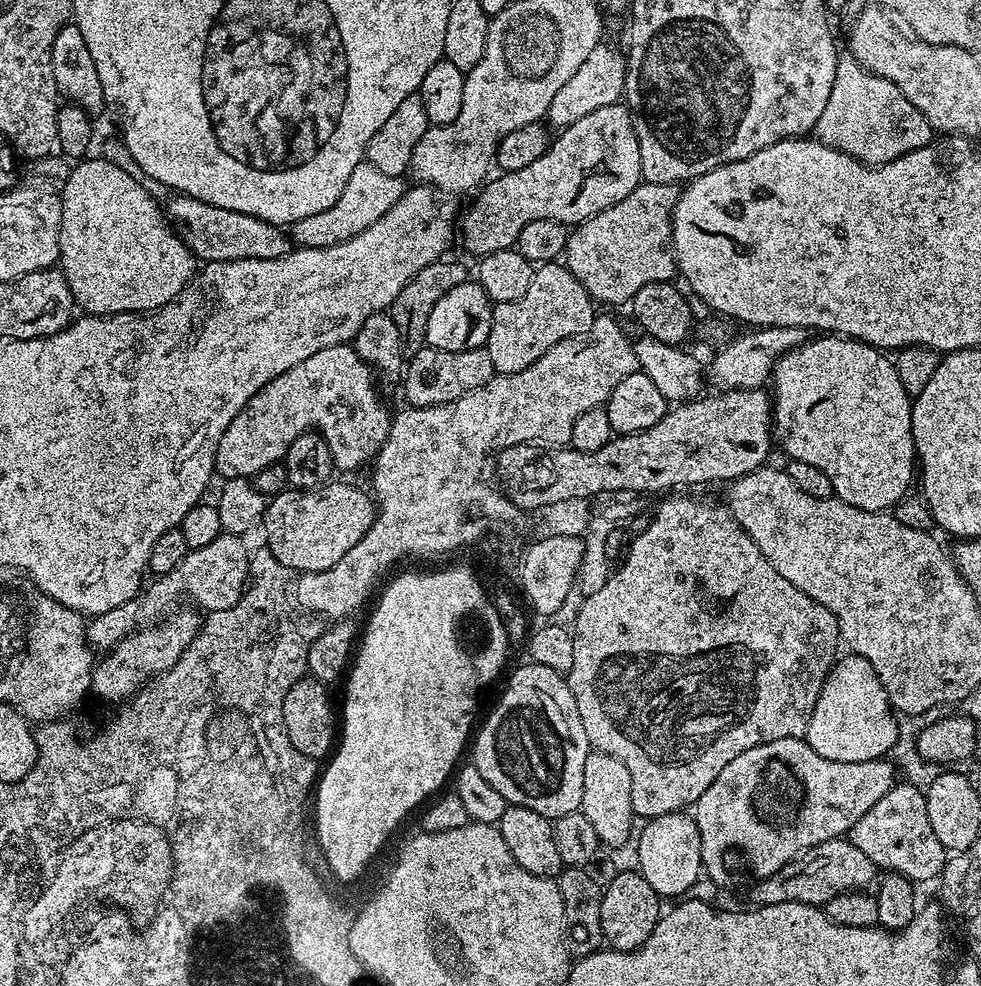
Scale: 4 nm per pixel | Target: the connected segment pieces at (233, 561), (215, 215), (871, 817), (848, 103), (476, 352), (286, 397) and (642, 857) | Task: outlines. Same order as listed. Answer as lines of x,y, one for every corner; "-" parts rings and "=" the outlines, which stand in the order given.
221,534
207,546
193,548
182,562
165,576
156,576
153,584
143,589
139,596
106,614
91,617
86,624
86,640
93,649
111,650
133,632
139,632
161,619
166,610
177,603
176,596
189,596
191,603
205,613
230,610
230,606
244,597
250,584
250,551
239,536
=
176,194
167,201
166,216
173,232
200,262
230,262
231,260
265,260
278,258
293,251
294,245
285,229
262,218
226,210
222,206
195,200
193,196
=
907,782
896,783
886,794
886,798
878,798
878,802
874,802
874,806
870,806
870,810
866,810
866,814
862,814
858,822
854,822
854,826
848,831
847,839
851,840
854,846
858,846
858,850
862,850
862,854
866,854
866,858
870,858
870,862
874,862
877,869
897,872
913,882
935,881
944,871
950,855
942,846
942,842
938,842
934,829
930,826
930,814
926,814
924,792
=
840,58
836,62
834,90
830,90
830,98
822,109
822,118
818,118
814,136
820,143
839,152
845,152
850,158
875,166
889,164
894,162
894,158
902,158
910,154
910,150
918,150
922,146
931,144
934,139
934,129
918,110
918,106
911,104
902,94
902,90
894,86
894,82
873,72
867,72
856,60
=
425,346
420,351
411,353
407,361
406,371
403,373
404,396
408,399
405,401
414,408
454,402
470,394
470,390
478,390
486,386
486,382
490,382
493,375
494,369
487,347
447,352
=
351,343
330,346
326,350
318,350
318,354
310,354
298,366
290,366
286,374
278,374
226,426
226,434
222,434
222,442
218,442
216,451
215,475
224,480
243,480
256,478
263,468
271,464
279,465
283,461
286,450
294,438
298,438
309,429
319,432
321,438
330,446
332,463
335,471
352,472
364,463
371,461
386,442
388,431
392,425
393,413
388,412
386,405
380,401
376,393
374,370
356,353
=
687,811
671,812
653,816
645,824
648,825
641,832
639,829
638,839
635,841
639,872
646,878
646,882
650,882
650,886
654,886
661,898
680,898
691,893
688,891
695,886
696,879
701,879
704,866
702,842
695,819

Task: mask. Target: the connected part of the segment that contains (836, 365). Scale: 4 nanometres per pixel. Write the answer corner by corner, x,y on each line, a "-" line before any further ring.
820,334
809,340
802,346
787,352
776,364
776,369
772,371
770,377
770,395
772,401
772,434
775,447
785,455
789,460
798,462
810,462
810,466
818,466
830,478
835,499
846,502
850,506
858,506
867,512
882,512
895,509
896,504
907,494
914,484
914,472
912,476
912,467
917,467
916,447
912,437
912,401
907,390
902,386
902,381
898,378
898,370
891,359
888,360
883,351
878,348
871,348
868,344
863,344
861,340
853,340
837,336
835,334

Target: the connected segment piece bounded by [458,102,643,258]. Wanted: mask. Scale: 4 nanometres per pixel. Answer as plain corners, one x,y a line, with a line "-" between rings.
621,102
619,104
611,104
610,106
601,106
598,110
593,110
591,114
586,114
585,117
579,118
576,122
563,127
556,137
549,143
547,150
545,150
540,158
535,162
530,162
530,165
524,166
521,170
510,171
497,175
498,178
489,179
478,191
478,195
474,202
469,206
468,210
461,215
458,222
458,234
462,236
463,246
475,257
482,257
486,254
493,253
497,250
504,250
513,247
520,239
523,229
529,224
536,221
555,222
562,226
575,226
583,223
592,216
596,216
604,209
608,209
612,205
616,205
631,194
637,186
642,182
643,172
641,170
641,151
638,147
638,140
636,134
635,117
631,108
627,103

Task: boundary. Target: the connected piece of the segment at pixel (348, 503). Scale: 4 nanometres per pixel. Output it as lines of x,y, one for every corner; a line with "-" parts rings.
329,482
320,488
307,490
287,490
280,492
276,497
267,501
262,517
262,529
264,528
264,540
266,551
276,559
281,569
292,571
292,574
306,572
325,572
342,562
342,557
370,530
378,511
375,499
367,491
355,488
352,484
336,484

